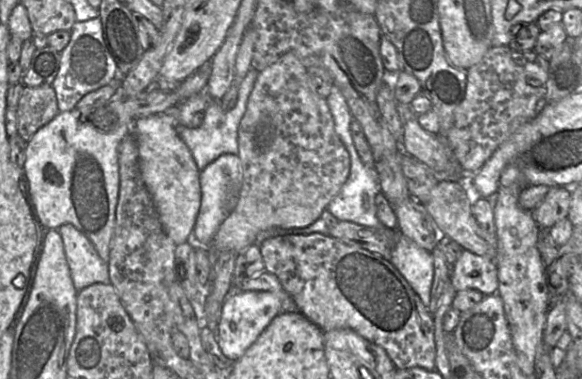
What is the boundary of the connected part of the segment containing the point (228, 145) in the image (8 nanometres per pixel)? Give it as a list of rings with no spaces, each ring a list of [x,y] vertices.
[[[254,68],[249,70],[248,74],[239,85],[237,102],[230,111],[224,112],[222,110],[221,101],[211,98],[204,112],[204,121],[199,127],[192,128],[181,124],[175,127],[176,132],[191,151],[199,171],[203,170],[222,154],[238,155],[238,128],[246,112],[248,99],[254,88],[258,74],[259,72]]]

